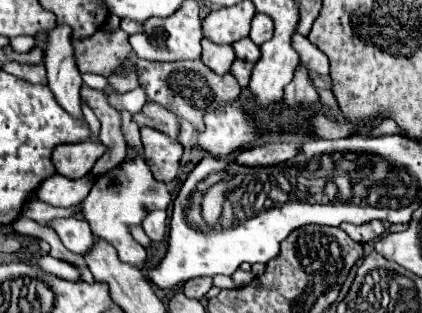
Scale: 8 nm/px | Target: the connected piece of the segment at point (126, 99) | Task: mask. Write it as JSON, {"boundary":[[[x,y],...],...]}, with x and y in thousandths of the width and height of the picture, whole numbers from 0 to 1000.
{"boundary":[[[327,275],[299,300],[265,300],[256,294],[256,326],[275,345],[275,351],[303,351],[303,358],[332,358],[332,345],[346,326],[346,294]]]}

